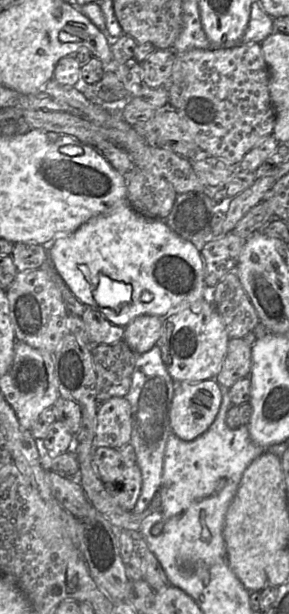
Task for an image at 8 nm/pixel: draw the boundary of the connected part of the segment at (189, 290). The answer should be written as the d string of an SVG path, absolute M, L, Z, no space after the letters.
M128 202L117 206L113 210L95 216L82 224L76 231L70 233L66 237L58 237L52 241L50 245L45 247L48 249L48 257L53 264L55 270L63 279L65 284L76 296L76 298L97 311L99 311L109 322L114 325L125 328L136 317L142 315L154 315L158 317L170 316L199 299L206 298L209 293L204 281L204 262L201 252L189 241L177 235L166 223L165 220L154 220L143 216L134 210Z

